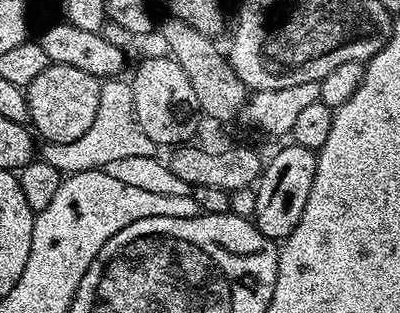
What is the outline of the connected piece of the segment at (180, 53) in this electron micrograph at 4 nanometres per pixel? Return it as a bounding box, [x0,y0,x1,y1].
[161,16,249,121]

